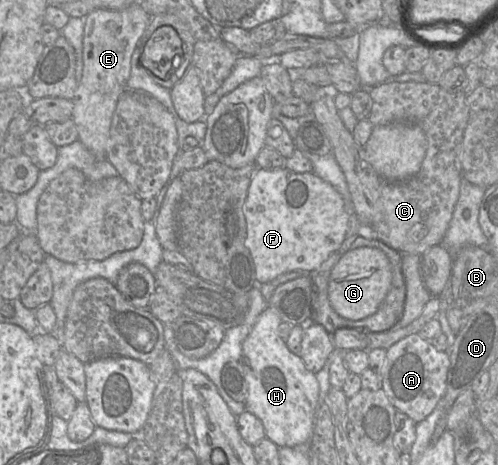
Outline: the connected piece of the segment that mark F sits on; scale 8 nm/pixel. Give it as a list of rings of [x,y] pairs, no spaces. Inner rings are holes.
[[[285,166],[257,168],[243,205],[246,220],[245,246],[255,265],[255,278],[261,284],[291,271],[314,271],[340,248],[346,238],[349,214],[340,193],[313,172],[297,173]]]

